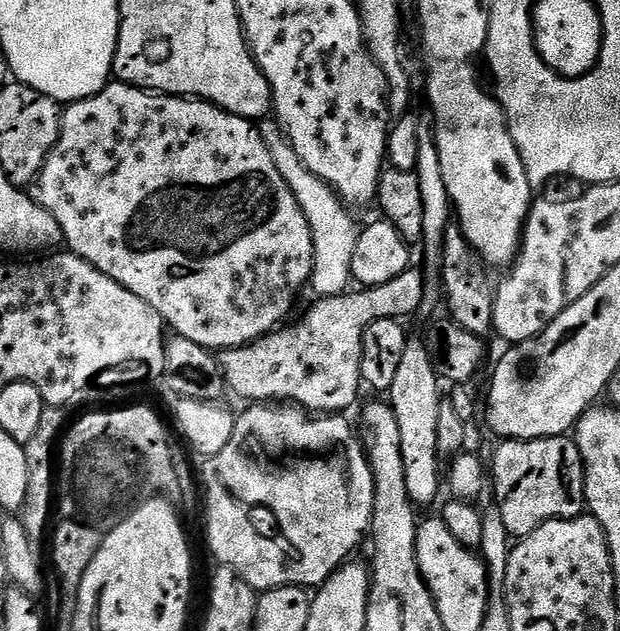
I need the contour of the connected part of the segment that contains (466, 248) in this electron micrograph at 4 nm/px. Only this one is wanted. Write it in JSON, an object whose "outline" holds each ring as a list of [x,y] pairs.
{"outline":[[[458,225],[449,227],[442,246],[440,272],[440,281],[444,286],[444,303],[445,306],[450,306],[449,318],[464,329],[468,329],[468,333],[483,337],[491,334],[494,325],[496,287],[493,282],[490,284],[489,273],[491,274],[487,263],[479,257],[478,250],[466,239],[461,227]]]}

